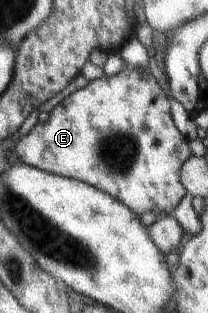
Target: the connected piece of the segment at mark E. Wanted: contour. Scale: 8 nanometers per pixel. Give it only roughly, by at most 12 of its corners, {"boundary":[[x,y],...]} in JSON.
{"boundary":[[154,73],[90,80],[16,144],[137,216],[187,193]]}

